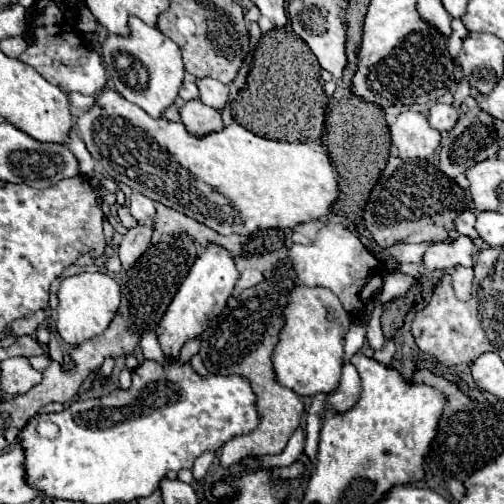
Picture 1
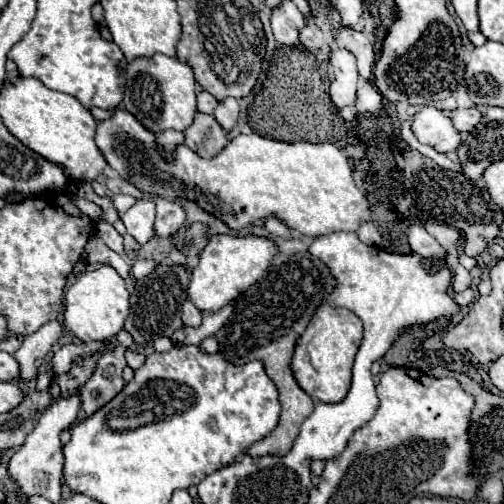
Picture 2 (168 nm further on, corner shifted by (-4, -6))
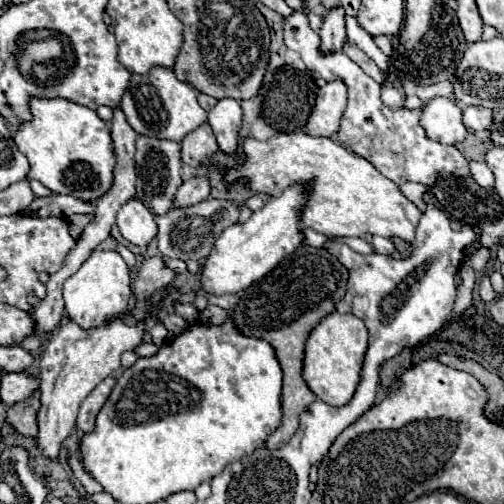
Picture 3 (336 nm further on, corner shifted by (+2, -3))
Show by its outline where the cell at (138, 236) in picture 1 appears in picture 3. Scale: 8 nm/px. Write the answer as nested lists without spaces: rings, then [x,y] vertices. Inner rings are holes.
[[[207,176],[191,178],[183,182],[183,186],[177,190],[175,206],[191,206],[207,198],[209,198],[209,178]]]

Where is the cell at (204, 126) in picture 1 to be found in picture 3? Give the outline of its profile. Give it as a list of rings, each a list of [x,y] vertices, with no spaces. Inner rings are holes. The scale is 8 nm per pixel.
[[[201,124],[197,130],[185,136],[181,142],[181,160],[183,164],[197,168],[201,162],[211,158],[217,152],[217,140],[209,124]]]

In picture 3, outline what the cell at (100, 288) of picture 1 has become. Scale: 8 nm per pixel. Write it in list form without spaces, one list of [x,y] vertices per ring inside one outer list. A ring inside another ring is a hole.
[[[93,250],[81,268],[63,284],[65,310],[81,328],[97,328],[107,316],[119,316],[127,310],[131,296],[131,276],[125,260],[115,250]]]

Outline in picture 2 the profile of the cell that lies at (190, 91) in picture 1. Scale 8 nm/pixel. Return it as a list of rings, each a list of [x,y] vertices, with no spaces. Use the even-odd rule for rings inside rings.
[[[207,91],[197,93],[197,109],[201,113],[213,113],[215,105],[217,105],[217,99],[211,93],[207,93]]]

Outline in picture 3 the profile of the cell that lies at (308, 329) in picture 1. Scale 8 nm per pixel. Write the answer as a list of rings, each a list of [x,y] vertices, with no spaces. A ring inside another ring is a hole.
[[[333,312],[313,328],[303,360],[303,376],[317,398],[329,406],[345,406],[361,380],[361,364],[365,360],[365,348],[369,344],[369,332],[365,324],[353,314]]]

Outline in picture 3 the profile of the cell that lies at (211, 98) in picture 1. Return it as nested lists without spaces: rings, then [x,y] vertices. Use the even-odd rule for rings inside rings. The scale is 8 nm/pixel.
[[[221,98],[217,106],[209,112],[209,126],[217,138],[219,150],[235,156],[239,148],[241,130],[241,106],[233,98]]]

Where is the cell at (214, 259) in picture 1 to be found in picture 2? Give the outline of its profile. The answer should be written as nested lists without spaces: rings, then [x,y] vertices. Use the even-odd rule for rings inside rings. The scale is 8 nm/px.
[[[215,235],[211,237],[211,243],[203,249],[203,255],[199,255],[199,263],[191,273],[189,283],[189,301],[201,311],[201,313],[215,313],[221,307],[225,307],[229,301],[233,301],[237,295],[247,291],[253,283],[261,281],[263,271],[271,263],[273,255],[277,253],[277,247],[273,241],[263,237],[229,237],[229,235]]]

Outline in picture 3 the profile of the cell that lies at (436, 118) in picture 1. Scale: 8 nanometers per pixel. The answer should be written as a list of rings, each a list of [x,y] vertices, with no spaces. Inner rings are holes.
[[[465,106],[463,108],[463,124],[471,130],[487,130],[493,124],[493,110],[483,106]]]

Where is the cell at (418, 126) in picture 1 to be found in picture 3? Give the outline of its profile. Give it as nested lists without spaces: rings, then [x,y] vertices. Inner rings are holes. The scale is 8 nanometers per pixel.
[[[433,98],[421,114],[421,126],[431,140],[441,144],[459,144],[467,136],[463,112],[451,98]]]

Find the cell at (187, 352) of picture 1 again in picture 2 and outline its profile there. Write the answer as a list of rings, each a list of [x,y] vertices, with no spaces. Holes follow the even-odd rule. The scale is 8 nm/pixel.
[[[191,301],[183,303],[183,325],[187,325],[187,327],[199,327],[201,325],[201,313],[193,307]]]

